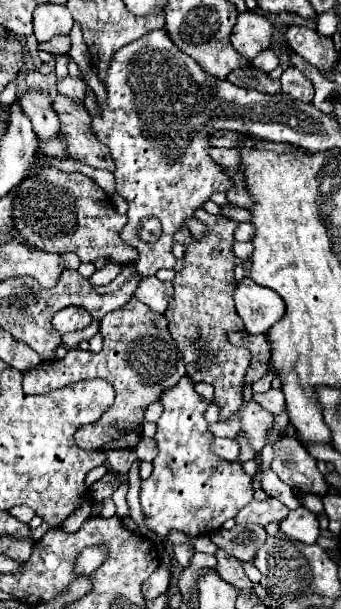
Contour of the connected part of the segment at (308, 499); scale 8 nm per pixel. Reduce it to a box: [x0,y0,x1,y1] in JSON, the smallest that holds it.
[294,488,323,515]

